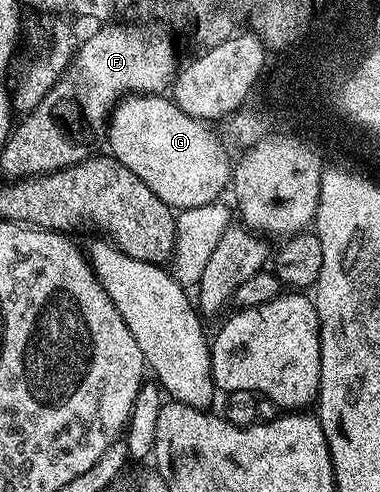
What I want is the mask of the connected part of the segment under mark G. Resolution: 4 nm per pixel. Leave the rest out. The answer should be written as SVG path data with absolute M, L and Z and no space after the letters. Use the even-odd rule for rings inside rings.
M131 94L123 97L114 107L104 134L109 137L111 157L124 164L134 176L139 176L171 209L181 212L215 203L231 183L232 161L222 150L215 131L210 129L201 118L184 113L169 97L162 94Z

